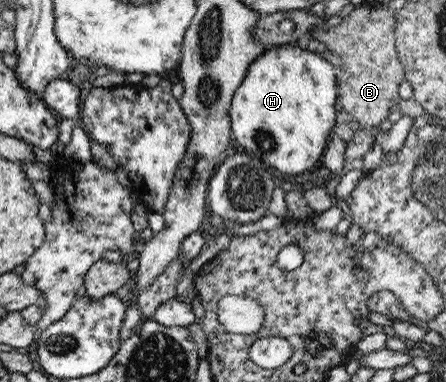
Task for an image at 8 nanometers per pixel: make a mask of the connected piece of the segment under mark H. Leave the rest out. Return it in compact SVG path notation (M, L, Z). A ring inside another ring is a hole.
M296 43L267 48L248 67L228 110L231 140L265 168L271 182L273 175L273 189L279 187L285 193L285 177L317 163L336 124L335 67ZM275 177L280 179L276 183Z

